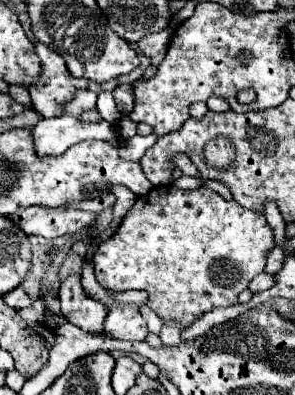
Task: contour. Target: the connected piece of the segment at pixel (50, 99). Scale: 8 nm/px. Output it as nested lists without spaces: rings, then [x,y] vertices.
[[[37,43],[35,49],[41,57],[43,73],[37,83],[29,89],[31,103],[35,111],[43,117],[61,117],[61,105],[69,103],[77,89],[87,89],[89,81],[73,77],[63,57],[59,53],[53,53],[49,47]]]

